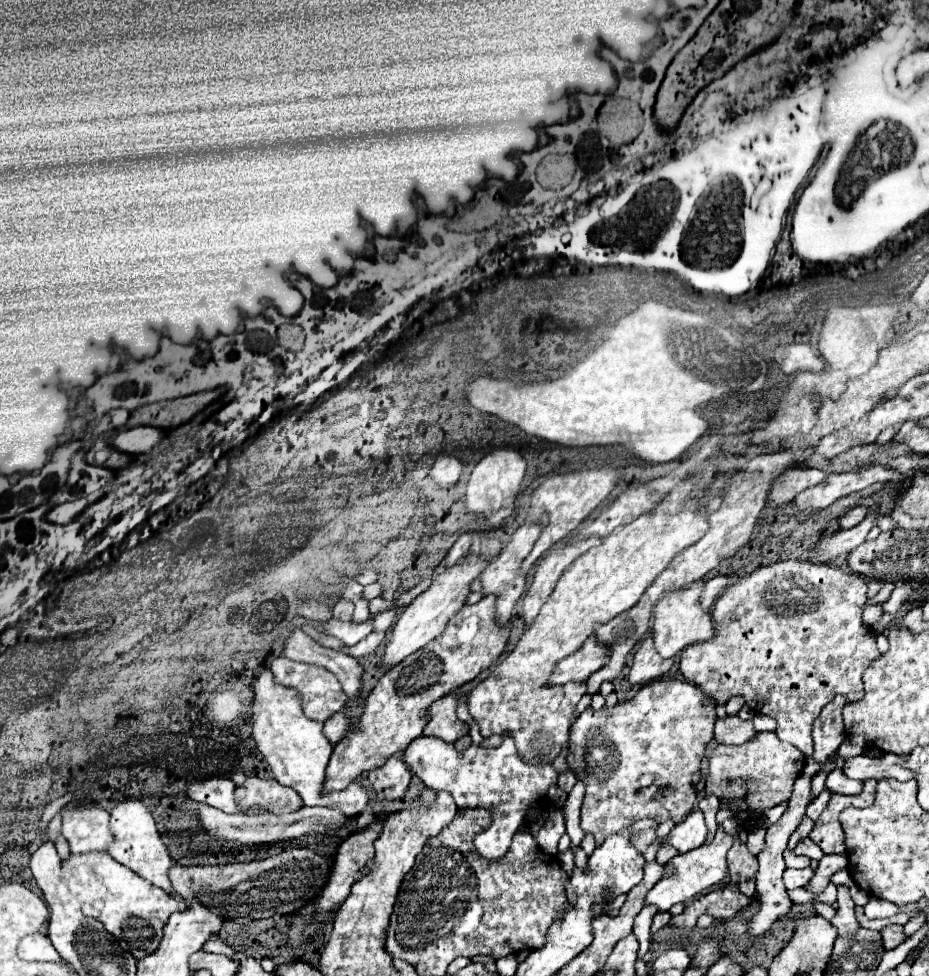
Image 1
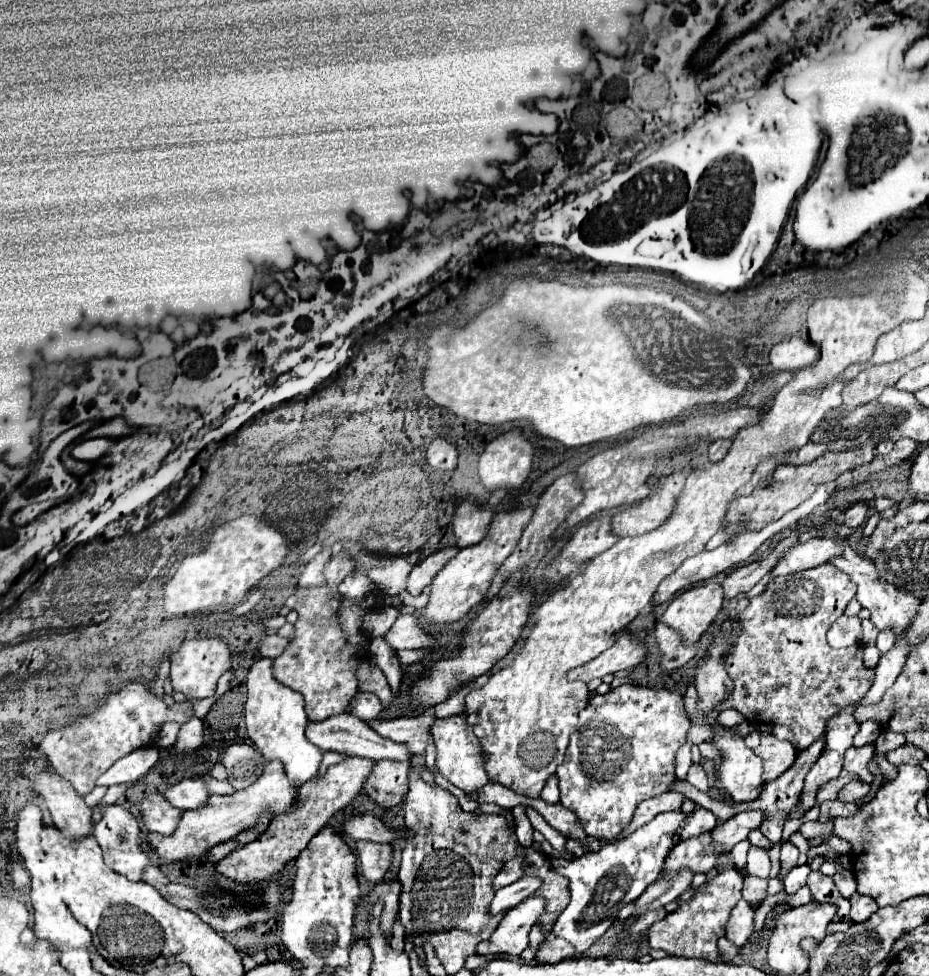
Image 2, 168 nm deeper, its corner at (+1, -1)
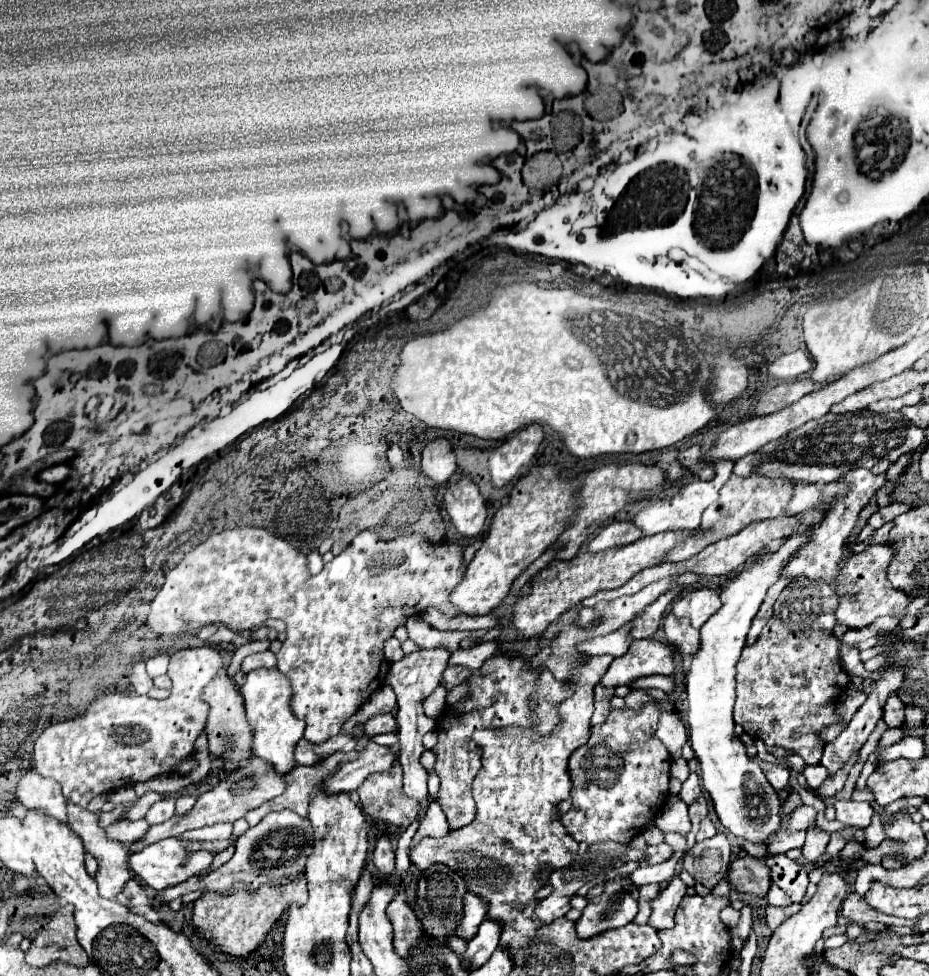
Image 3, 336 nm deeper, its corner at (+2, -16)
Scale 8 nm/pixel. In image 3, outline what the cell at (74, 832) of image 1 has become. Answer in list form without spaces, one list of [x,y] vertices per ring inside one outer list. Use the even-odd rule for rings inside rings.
[[[28,770],[16,784],[16,798],[26,808],[42,810],[60,822],[66,822],[66,798],[62,796],[60,784],[38,776],[34,770]]]

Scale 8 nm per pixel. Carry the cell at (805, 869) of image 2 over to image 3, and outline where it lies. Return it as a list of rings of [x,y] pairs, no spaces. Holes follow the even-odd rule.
[[[776,884],[770,886],[766,902],[768,902],[768,906],[790,906],[792,904],[792,900],[786,896],[786,892],[780,890]]]

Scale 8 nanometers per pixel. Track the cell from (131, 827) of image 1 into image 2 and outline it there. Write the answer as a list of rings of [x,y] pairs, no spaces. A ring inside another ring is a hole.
[[[121,805],[105,807],[103,819],[95,825],[93,837],[97,839],[99,847],[103,849],[103,859],[111,869],[125,875],[131,881],[141,881],[143,869],[147,865],[151,865],[151,859],[149,859],[149,853],[147,853],[147,843],[143,841],[143,829],[139,825],[139,819],[131,811],[127,811]]]

